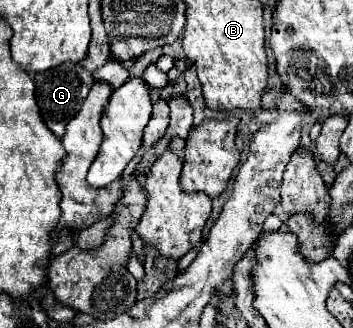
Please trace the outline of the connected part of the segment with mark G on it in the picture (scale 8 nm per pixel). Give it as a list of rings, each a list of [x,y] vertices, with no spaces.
[[[64,63],[58,65],[50,71],[42,71],[34,75],[34,83],[36,83],[36,101],[40,107],[40,115],[46,123],[46,127],[56,135],[62,137],[66,123],[80,111],[90,87],[94,85],[92,75],[80,65],[80,63]]]

